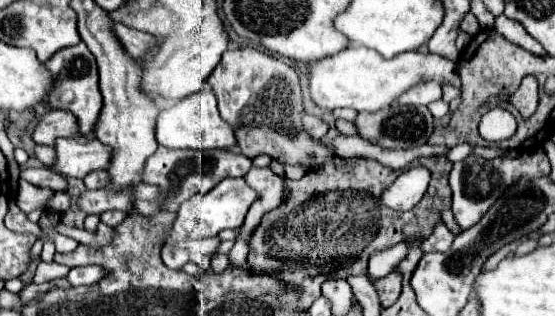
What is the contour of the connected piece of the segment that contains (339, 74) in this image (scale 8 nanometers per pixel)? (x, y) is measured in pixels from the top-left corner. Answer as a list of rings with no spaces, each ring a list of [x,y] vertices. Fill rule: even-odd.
[[[348,47],[336,55],[324,57],[320,61],[308,63],[308,91],[310,99],[324,109],[350,107],[356,111],[378,111],[388,107],[422,79],[436,79],[440,83],[448,81],[460,87],[460,77],[454,61],[444,61],[432,53],[400,53],[392,59],[380,57],[368,47]]]

